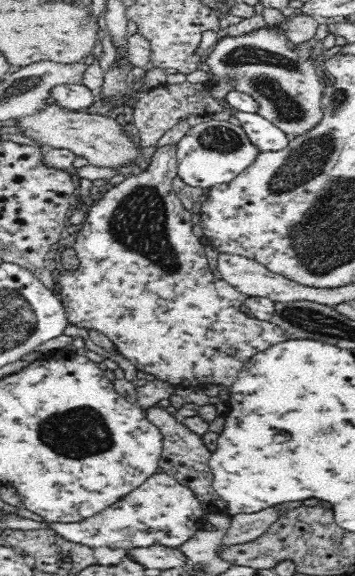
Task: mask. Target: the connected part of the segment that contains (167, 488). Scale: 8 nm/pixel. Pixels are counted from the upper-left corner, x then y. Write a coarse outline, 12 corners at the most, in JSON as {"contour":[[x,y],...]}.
{"contour":[[154,474],[112,507],[48,523],[90,548],[176,548],[203,529],[195,493]]}

